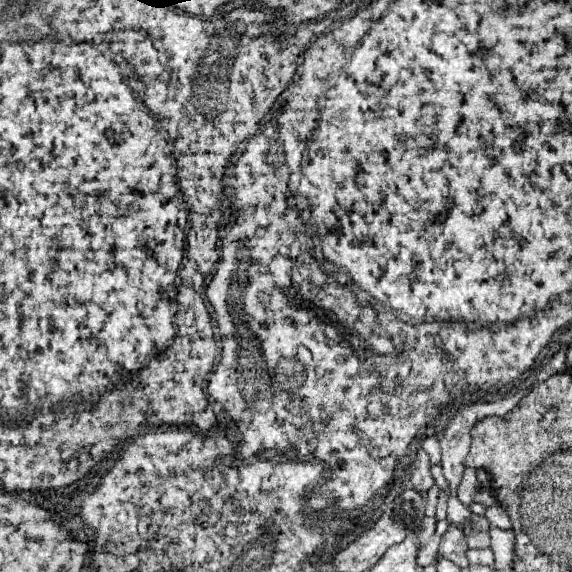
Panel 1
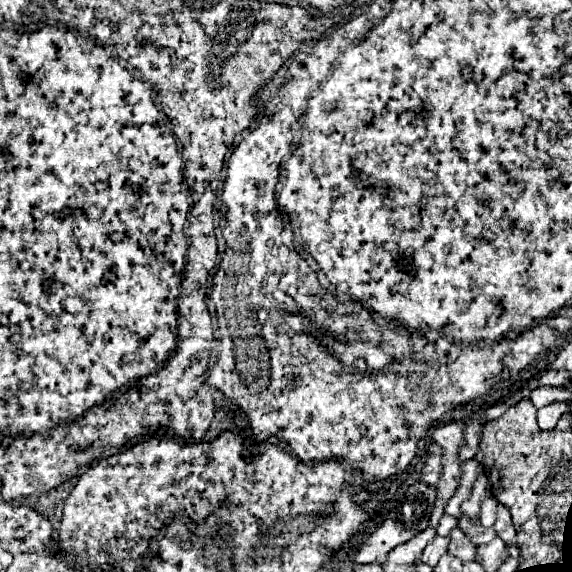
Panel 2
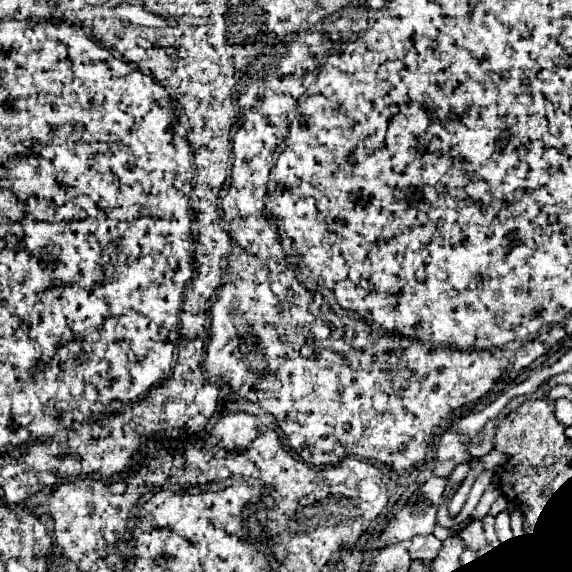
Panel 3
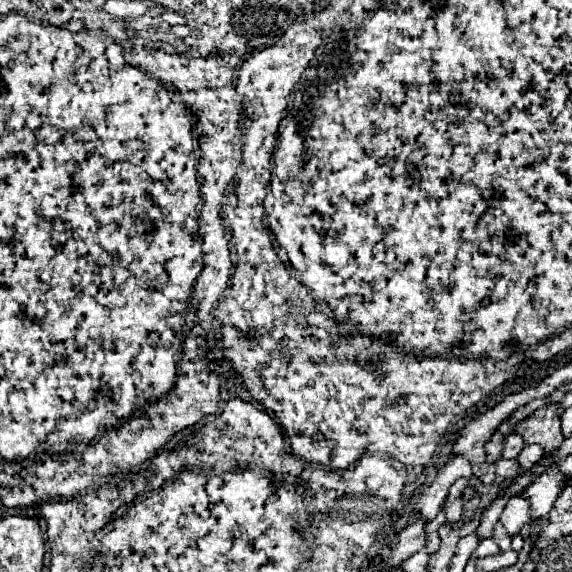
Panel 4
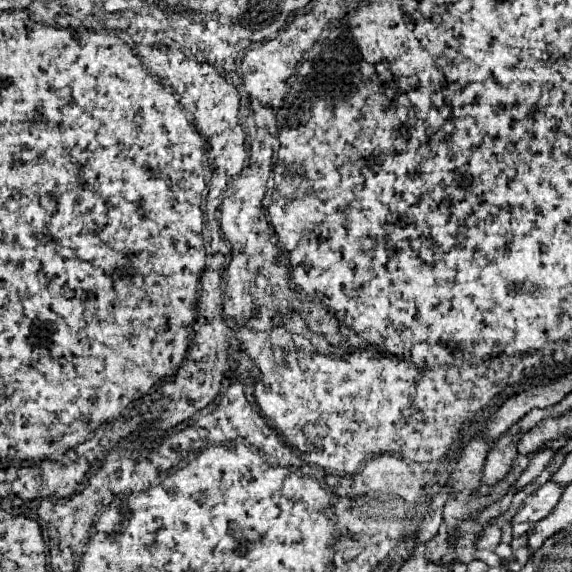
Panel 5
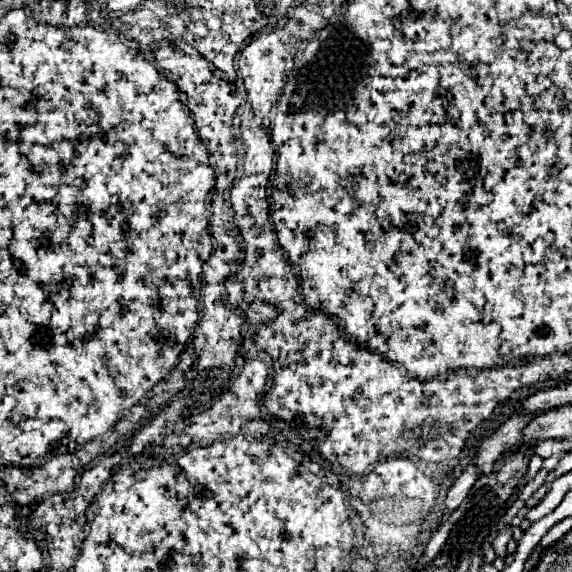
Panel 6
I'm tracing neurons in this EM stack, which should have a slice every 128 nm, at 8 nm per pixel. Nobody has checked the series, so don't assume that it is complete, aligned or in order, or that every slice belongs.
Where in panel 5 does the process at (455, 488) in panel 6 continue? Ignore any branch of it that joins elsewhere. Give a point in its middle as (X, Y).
(429, 529)

